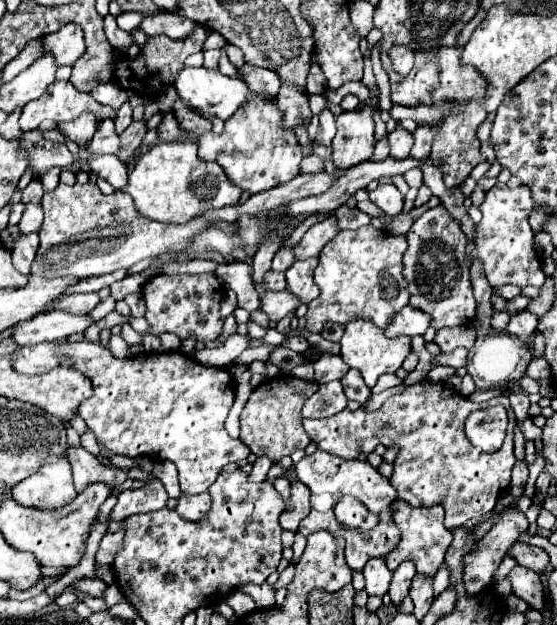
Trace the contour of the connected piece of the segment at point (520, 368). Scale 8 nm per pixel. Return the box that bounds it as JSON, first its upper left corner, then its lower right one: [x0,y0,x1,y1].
[466,249,532,391]

